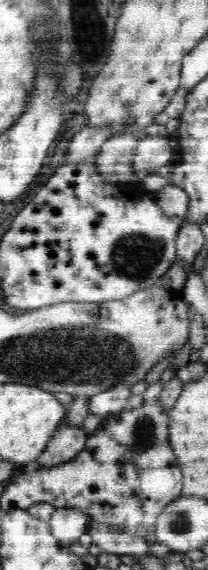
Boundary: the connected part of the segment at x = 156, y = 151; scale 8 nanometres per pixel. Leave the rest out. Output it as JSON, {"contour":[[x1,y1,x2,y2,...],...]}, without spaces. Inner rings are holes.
{"contour":[[143,137,137,143,137,153,133,155,133,170,152,171,157,165,167,165,172,158,171,138]]}

